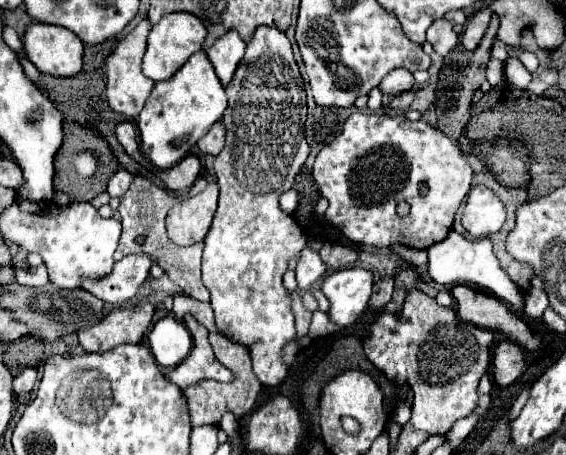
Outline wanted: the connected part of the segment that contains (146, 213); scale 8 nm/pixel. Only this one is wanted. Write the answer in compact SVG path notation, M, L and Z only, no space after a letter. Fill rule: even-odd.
M136 176L132 186L128 188L128 192L120 198L120 206L118 212L122 216L122 236L118 242L118 248L114 252L114 260L124 258L126 254L140 254L140 252L148 252L156 264L160 264L166 274L170 276L170 280L174 284L178 284L188 296L208 302L210 294L206 290L206 286L200 280L200 258L202 258L202 248L204 244L192 244L192 246L176 246L168 240L166 236L166 228L164 228L164 218L168 214L168 210L174 204L174 196L168 194L166 190L162 190L160 186L156 186L154 182ZM136 236L146 236L144 244L138 244L134 238Z

